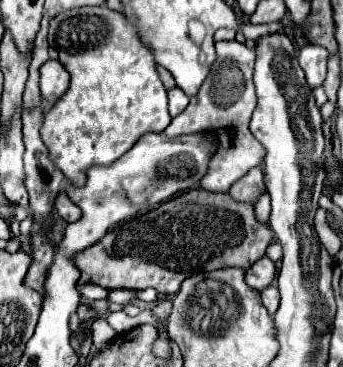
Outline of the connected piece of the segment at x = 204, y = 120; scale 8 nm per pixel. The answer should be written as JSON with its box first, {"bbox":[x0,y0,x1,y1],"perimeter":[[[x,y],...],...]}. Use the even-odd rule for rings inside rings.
{"bbox":[166,41,264,193],"perimeter":[[[218,41],[216,43],[216,61],[210,69],[208,79],[200,87],[200,91],[190,97],[188,107],[172,119],[172,123],[166,127],[168,137],[180,137],[186,133],[198,133],[198,131],[210,131],[219,137],[219,148],[209,162],[206,175],[200,181],[200,187],[208,191],[226,193],[230,189],[230,183],[244,177],[252,167],[260,165],[264,157],[264,147],[256,137],[252,137],[248,125],[252,111],[256,107],[256,93],[254,93],[254,49],[246,47],[238,41]],[[234,69],[240,75],[234,75]]]}

